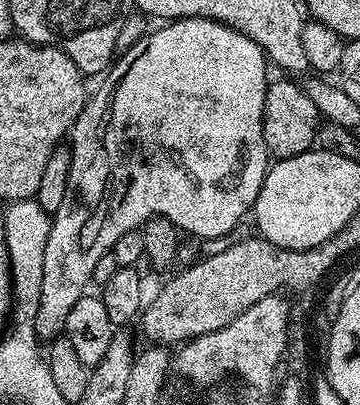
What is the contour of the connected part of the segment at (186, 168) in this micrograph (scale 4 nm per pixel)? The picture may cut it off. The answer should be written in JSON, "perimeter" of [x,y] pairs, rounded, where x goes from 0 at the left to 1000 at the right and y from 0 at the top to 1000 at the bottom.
{"perimeter":[[[486,44],[442,62],[442,74],[419,72],[356,128],[325,141],[300,180],[281,195],[283,215],[247,235],[239,264],[206,299],[200,338],[192,343],[194,422],[189,425],[189,474],[178,474],[178,504],[144,533],[133,602],[122,602],[122,691],[111,721],[111,770],[100,790],[100,820],[108,837],[147,840],[183,812],[189,770],[200,770],[211,741],[222,741],[242,723],[239,704],[253,704],[267,642],[278,632],[308,625],[322,593],[344,573],[403,560],[414,538],[464,538],[508,580],[542,578],[550,588],[617,588],[639,578],[661,558],[672,536],[697,526],[711,484],[739,442],[739,422],[756,407],[756,383],[739,365],[728,286],[733,281],[733,247],[739,244],[739,163],[744,146],[736,128],[711,101],[683,84],[600,54],[583,44]]]}

